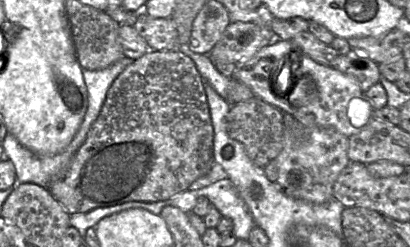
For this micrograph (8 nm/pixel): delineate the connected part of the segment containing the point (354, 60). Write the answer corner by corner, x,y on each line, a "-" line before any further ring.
352,48
348,53
339,55
333,68
353,77
363,93
373,84
379,82
380,71
378,64
366,57
366,53
360,48

